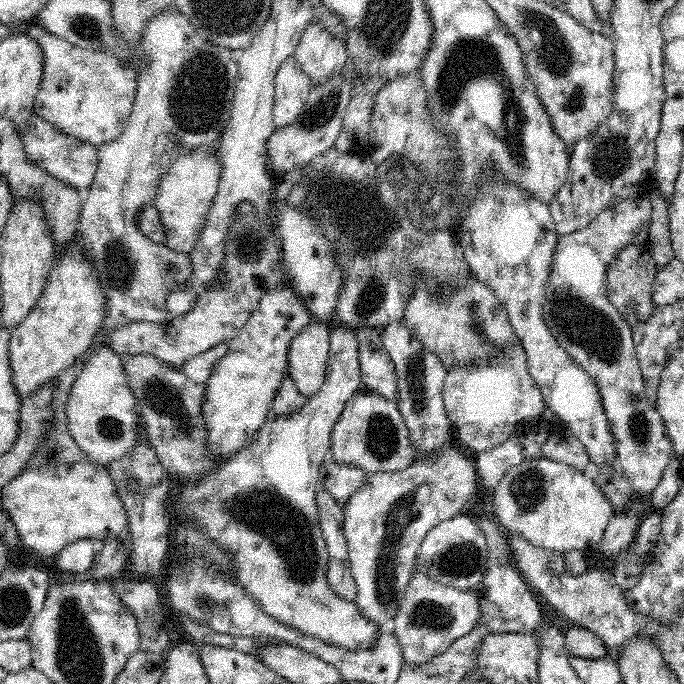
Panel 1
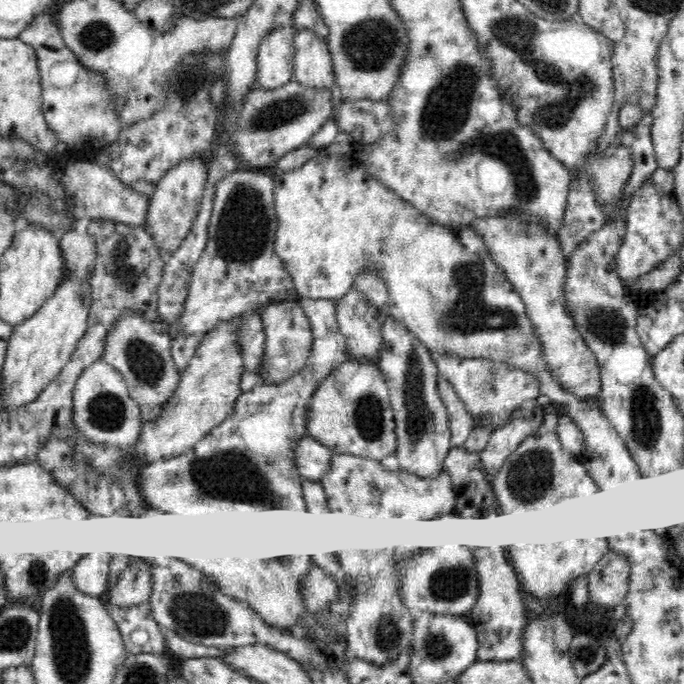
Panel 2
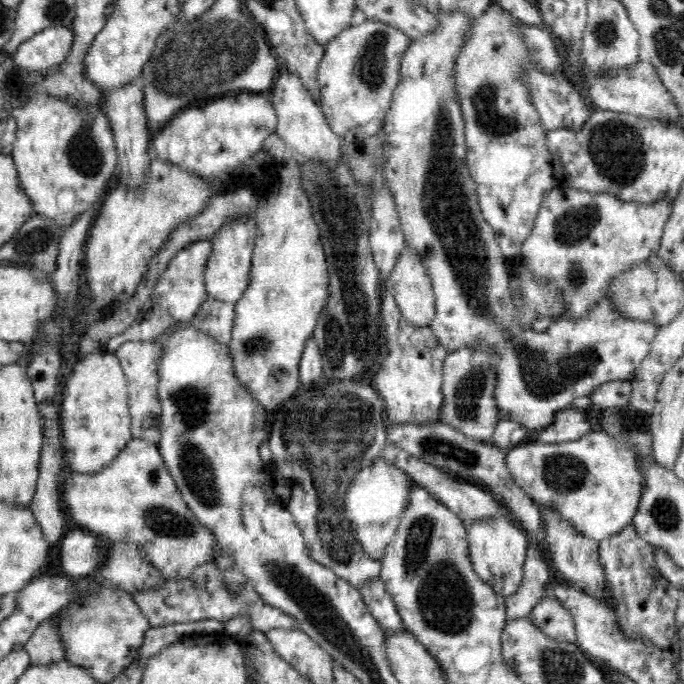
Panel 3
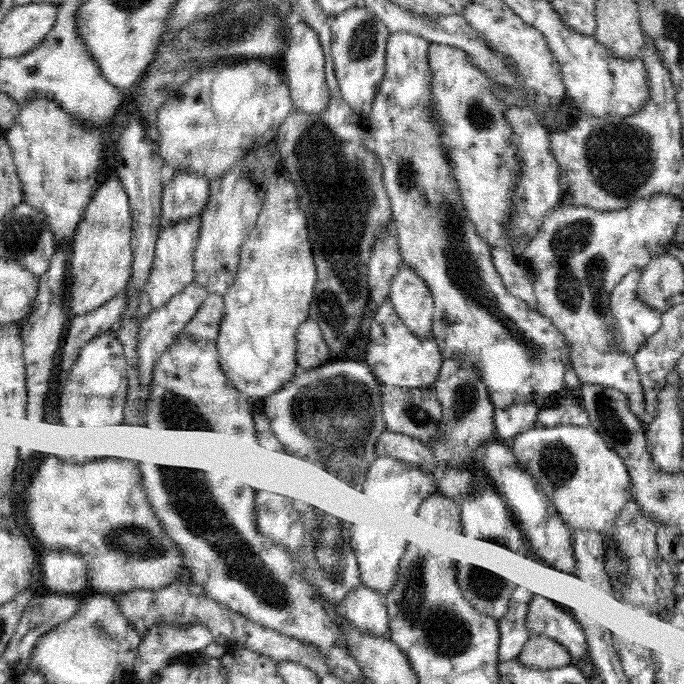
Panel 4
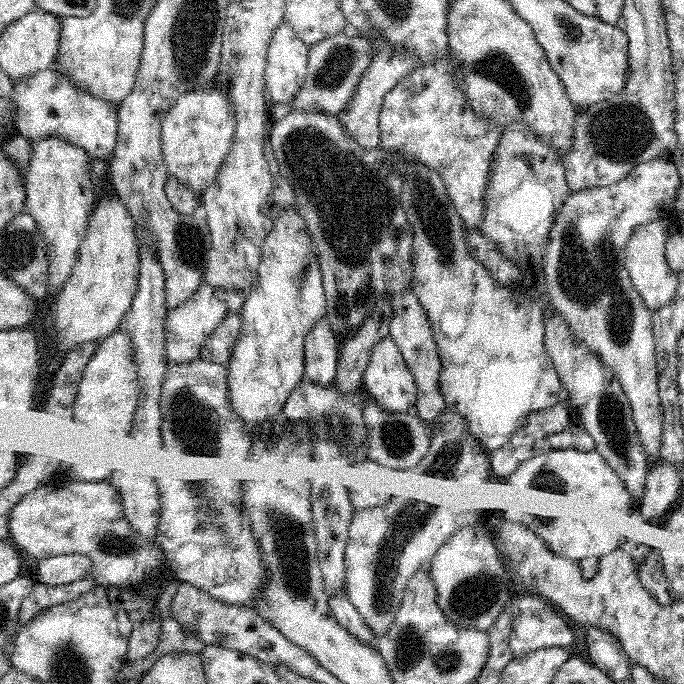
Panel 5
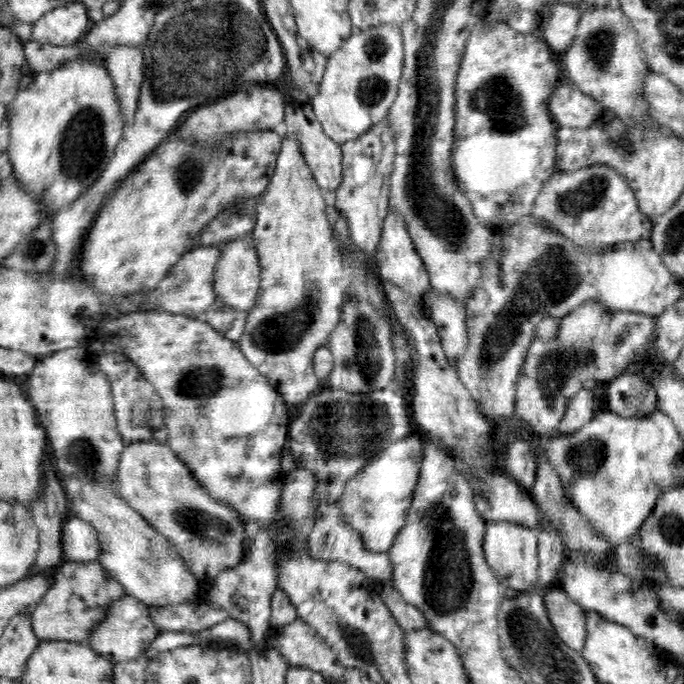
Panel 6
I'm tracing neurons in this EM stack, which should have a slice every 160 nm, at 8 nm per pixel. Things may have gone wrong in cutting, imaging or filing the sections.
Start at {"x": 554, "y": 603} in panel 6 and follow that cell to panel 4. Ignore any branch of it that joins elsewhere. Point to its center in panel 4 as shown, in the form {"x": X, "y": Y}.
{"x": 539, "y": 653}

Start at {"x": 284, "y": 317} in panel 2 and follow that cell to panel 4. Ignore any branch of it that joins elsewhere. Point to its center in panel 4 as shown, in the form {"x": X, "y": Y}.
{"x": 313, "y": 352}

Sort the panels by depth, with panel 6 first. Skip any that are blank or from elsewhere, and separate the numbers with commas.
6, 3, 4, 5, 1, 2

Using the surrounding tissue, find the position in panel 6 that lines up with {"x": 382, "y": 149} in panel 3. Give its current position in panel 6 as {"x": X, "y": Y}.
{"x": 369, "y": 160}

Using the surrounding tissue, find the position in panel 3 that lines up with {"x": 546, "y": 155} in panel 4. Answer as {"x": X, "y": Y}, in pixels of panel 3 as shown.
{"x": 545, "y": 156}

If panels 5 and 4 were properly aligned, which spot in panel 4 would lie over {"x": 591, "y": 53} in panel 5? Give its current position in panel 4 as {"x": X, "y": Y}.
{"x": 594, "y": 73}

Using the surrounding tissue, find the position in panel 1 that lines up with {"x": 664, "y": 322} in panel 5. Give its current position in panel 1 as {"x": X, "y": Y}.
{"x": 646, "y": 349}

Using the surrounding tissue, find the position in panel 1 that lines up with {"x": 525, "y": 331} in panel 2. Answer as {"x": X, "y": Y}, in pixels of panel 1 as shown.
{"x": 521, "y": 351}

